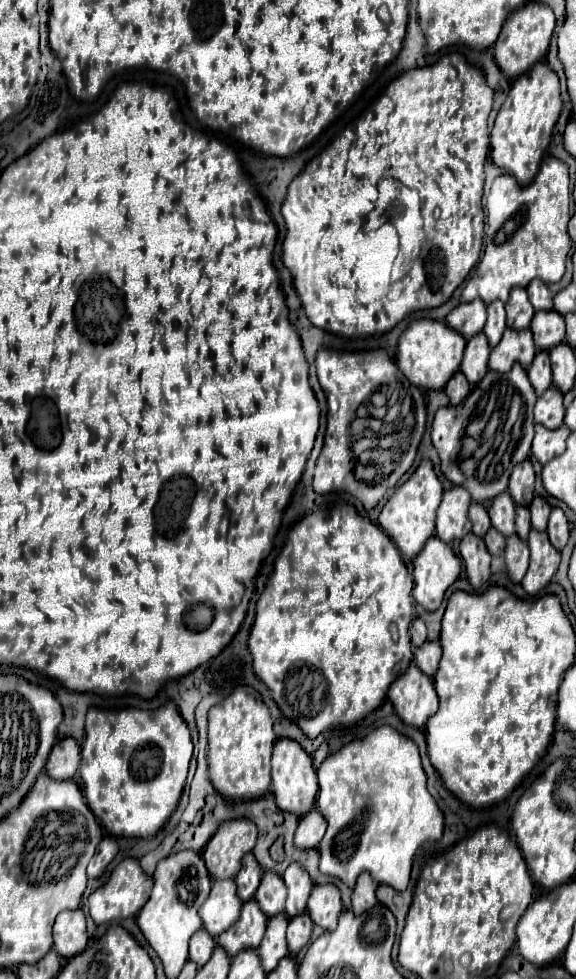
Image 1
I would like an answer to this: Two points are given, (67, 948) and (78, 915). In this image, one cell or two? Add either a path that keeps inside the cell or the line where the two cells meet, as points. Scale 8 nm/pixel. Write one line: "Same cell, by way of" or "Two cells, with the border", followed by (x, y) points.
Same cell, by way of (71, 946)

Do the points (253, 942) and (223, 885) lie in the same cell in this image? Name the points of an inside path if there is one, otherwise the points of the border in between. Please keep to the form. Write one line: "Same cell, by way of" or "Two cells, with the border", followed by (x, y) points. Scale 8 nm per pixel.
Two cells, with the border (216, 939), (217, 935), (220, 935), (238, 921), (243, 903)

